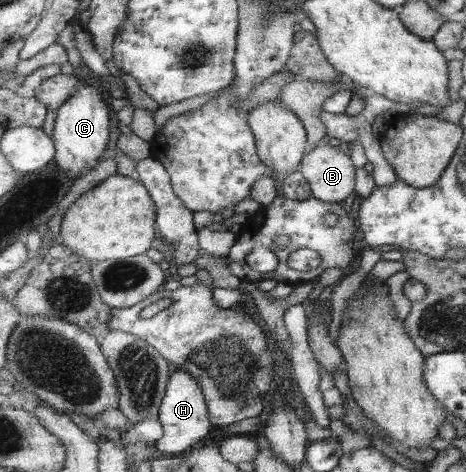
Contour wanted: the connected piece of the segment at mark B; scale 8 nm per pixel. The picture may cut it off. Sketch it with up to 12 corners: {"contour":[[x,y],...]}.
{"contour":[[323,143],[300,171],[313,196],[347,204],[356,167],[349,152]]}

